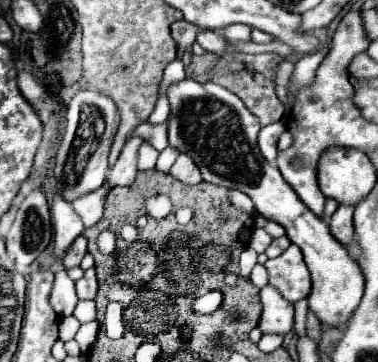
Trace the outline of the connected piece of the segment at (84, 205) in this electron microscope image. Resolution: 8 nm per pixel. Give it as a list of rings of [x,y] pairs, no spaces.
[[[104,183],[98,191],[92,191],[92,193],[84,195],[84,197],[80,197],[80,199],[76,199],[76,201],[72,203],[72,207],[74,207],[74,211],[80,215],[84,227],[92,227],[92,225],[96,225],[96,223],[100,221],[108,191],[110,191],[110,185]]]

